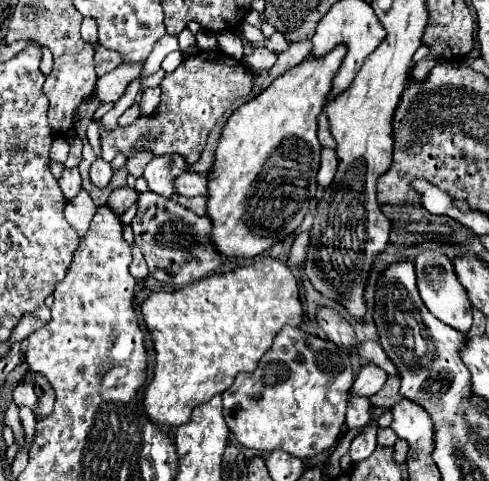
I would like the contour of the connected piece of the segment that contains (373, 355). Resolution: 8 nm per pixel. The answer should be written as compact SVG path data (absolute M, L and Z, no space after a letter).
M362 341L362 343L358 345L358 355L360 355L360 365L374 363L374 365L382 367L388 375L398 375L398 369L396 369L394 363L388 359L388 355L384 353L384 349L380 347L378 341Z

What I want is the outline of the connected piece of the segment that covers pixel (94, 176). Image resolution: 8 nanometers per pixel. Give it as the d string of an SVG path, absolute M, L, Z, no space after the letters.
M98 157L92 167L90 167L90 179L96 187L106 187L110 183L110 177L112 177L112 167L108 161L104 161L102 157Z

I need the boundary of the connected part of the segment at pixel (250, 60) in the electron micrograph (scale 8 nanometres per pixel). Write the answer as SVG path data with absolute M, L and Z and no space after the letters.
M256 47L254 53L244 59L244 63L248 69L252 69L252 73L256 73L260 69L272 67L276 63L276 59L278 59L278 55L274 51L268 51L266 47Z

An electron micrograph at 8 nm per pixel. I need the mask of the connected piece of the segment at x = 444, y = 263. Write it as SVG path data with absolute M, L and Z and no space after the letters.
M422 249L414 261L414 267L416 267L416 277L418 277L420 297L422 297L424 305L428 307L428 311L432 311L442 323L446 323L462 333L468 333L468 329L472 325L472 303L470 303L466 289L462 287L462 283L456 277L452 261L444 255L444 251Z

